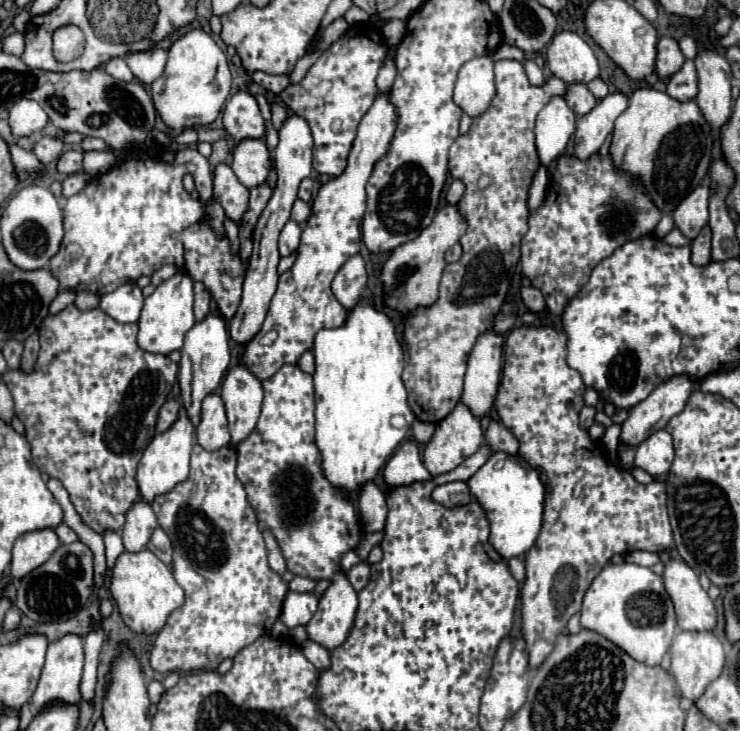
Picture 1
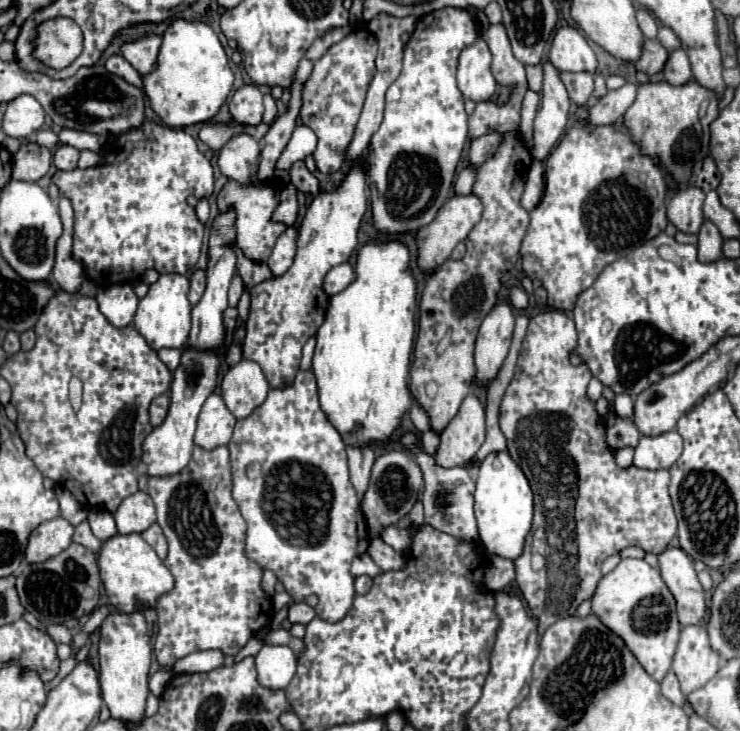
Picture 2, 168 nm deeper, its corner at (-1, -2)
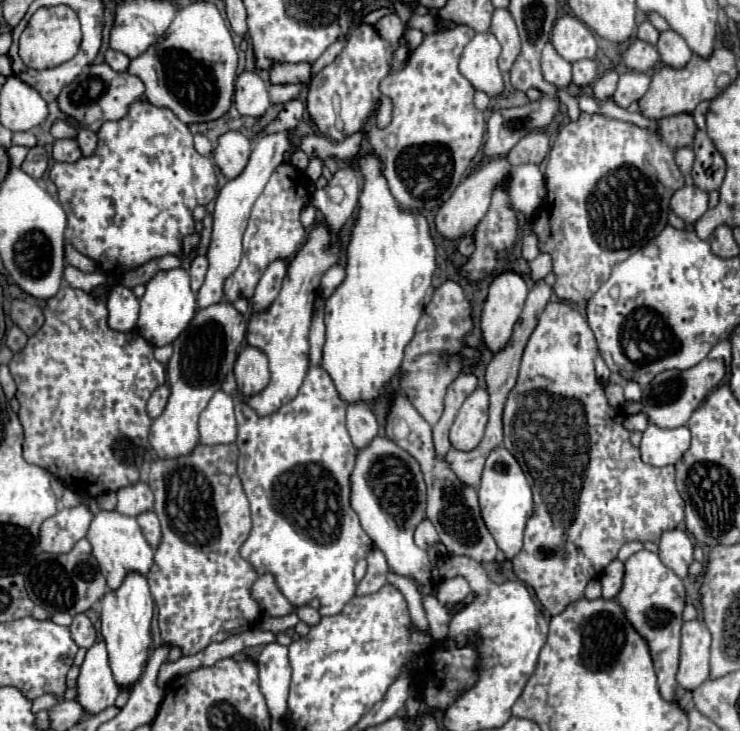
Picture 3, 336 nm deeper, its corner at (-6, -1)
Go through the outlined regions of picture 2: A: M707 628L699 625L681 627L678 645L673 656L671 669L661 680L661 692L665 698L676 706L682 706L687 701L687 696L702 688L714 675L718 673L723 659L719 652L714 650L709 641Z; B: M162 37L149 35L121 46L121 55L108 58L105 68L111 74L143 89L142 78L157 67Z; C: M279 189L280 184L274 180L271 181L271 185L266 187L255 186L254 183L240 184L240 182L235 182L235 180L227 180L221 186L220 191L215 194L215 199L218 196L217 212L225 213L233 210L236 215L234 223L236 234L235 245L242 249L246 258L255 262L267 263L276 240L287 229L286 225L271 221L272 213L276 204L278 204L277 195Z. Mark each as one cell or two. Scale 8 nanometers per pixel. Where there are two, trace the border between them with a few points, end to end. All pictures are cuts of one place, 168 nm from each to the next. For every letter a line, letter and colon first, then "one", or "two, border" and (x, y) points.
A: two, border (671, 668), (679, 682), (680, 690), (686, 696)
B: two, border (120, 55), (132, 66), (142, 77)
C: one

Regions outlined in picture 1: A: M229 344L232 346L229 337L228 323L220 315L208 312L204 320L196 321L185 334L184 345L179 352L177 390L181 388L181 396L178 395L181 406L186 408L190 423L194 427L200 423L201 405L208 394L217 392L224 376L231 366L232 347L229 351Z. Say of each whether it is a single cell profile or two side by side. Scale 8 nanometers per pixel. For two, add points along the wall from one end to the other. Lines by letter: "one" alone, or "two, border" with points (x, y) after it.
A: one

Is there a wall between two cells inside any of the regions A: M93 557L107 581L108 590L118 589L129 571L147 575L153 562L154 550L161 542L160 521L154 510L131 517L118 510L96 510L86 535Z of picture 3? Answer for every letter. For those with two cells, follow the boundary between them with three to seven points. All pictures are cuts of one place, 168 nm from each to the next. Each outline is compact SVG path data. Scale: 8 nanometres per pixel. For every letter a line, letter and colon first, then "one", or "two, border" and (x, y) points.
A: two, border (137, 518), (136, 522), (144, 539), (154, 549)

